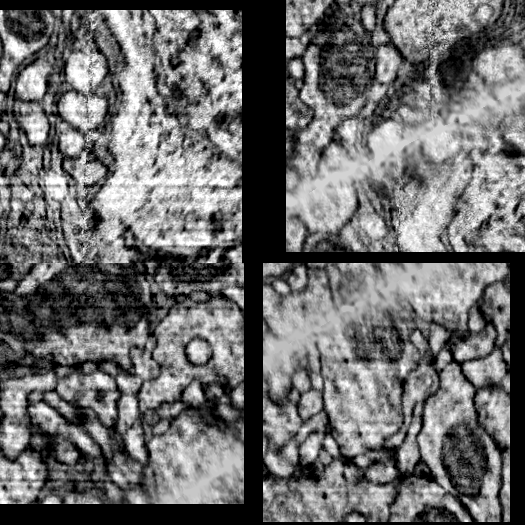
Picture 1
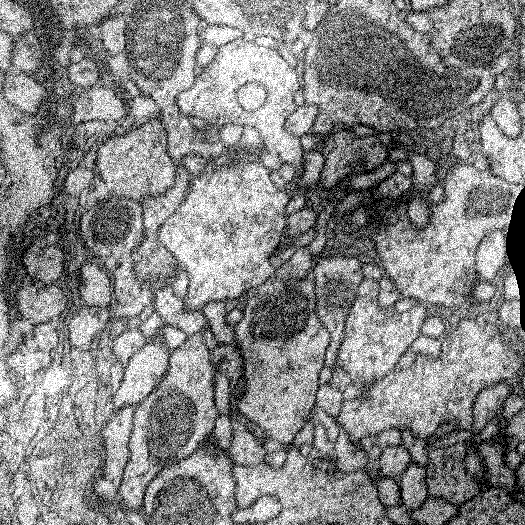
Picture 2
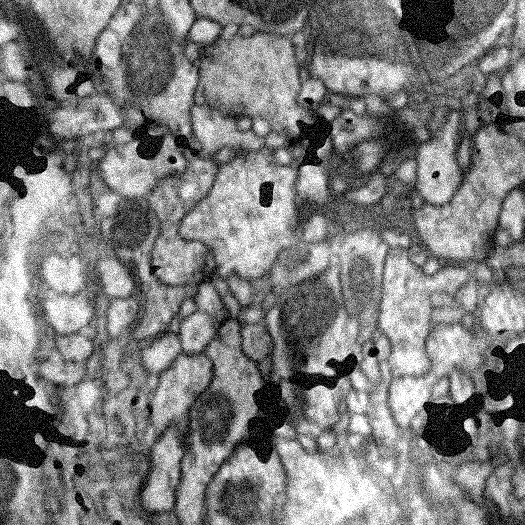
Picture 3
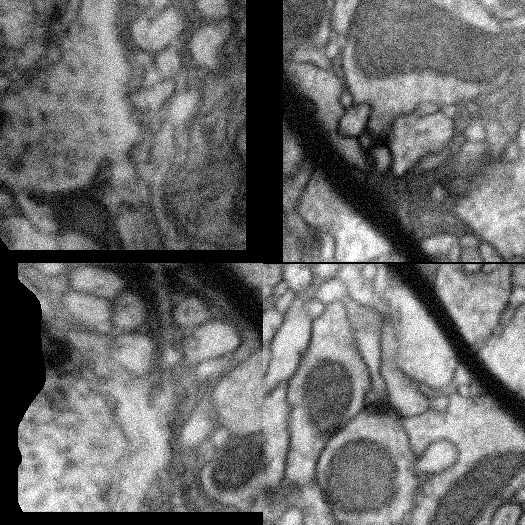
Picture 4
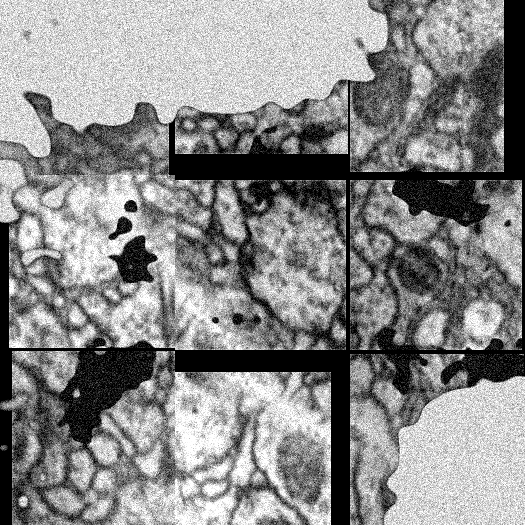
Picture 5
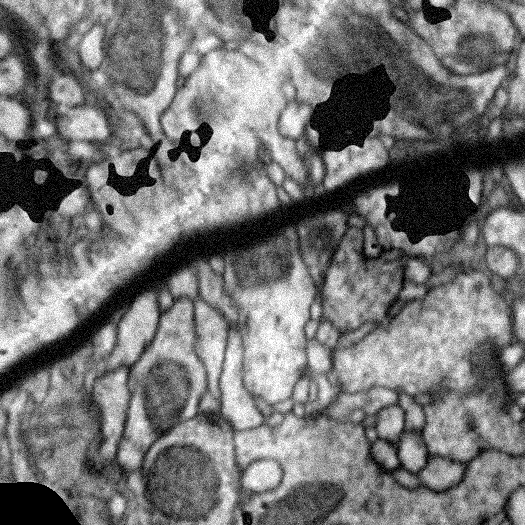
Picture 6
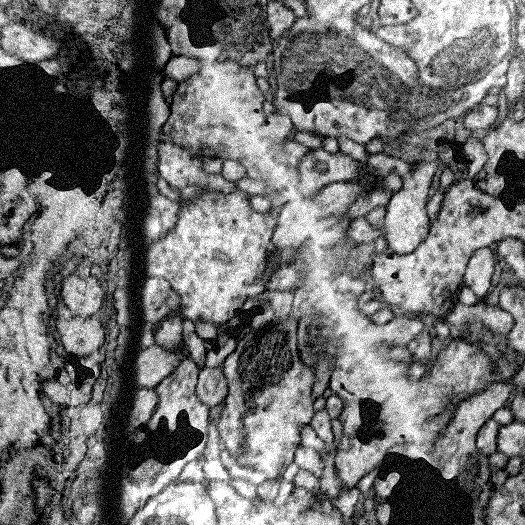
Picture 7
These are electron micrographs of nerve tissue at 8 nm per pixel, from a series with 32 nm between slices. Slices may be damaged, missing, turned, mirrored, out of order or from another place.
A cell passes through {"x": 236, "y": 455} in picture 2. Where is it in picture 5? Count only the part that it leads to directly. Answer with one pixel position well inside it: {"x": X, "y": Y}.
{"x": 212, "y": 489}

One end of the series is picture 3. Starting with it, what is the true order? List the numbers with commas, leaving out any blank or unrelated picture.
3, 7, 5, 1, 2, 4, 6

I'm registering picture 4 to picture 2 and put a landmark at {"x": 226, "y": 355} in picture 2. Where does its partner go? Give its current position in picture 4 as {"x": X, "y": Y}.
{"x": 366, "y": 315}

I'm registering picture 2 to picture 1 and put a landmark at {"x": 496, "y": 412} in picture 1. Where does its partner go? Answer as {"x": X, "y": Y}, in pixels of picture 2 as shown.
{"x": 145, "y": 375}

